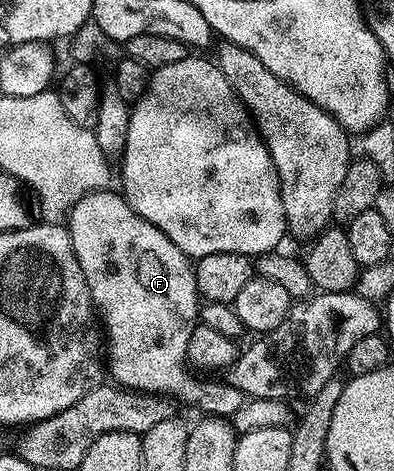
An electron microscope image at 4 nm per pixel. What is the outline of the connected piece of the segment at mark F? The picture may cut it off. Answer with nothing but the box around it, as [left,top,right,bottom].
[65,190,245,417]

